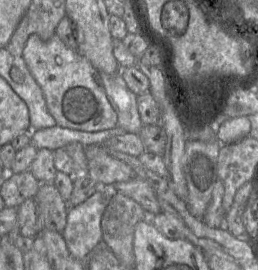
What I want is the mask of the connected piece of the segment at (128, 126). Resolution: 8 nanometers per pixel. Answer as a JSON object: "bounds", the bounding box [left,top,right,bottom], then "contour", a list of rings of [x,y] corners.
{"bounds":[99,73,143,134],"contour":[[[119,73],[99,74],[106,96],[117,114],[118,126],[126,133],[139,134],[143,124],[137,108],[137,95],[128,88]]]}

